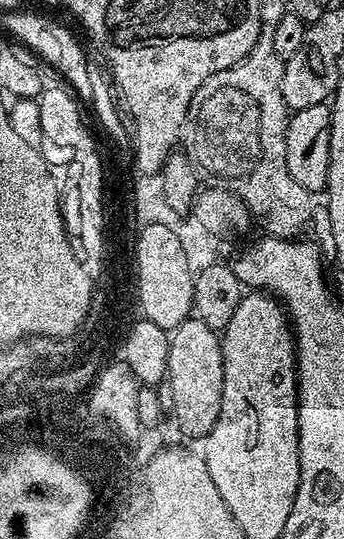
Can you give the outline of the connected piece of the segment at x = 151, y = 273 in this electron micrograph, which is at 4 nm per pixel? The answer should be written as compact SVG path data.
M164 222L145 225L138 229L135 238L135 279L137 308L142 319L157 322L157 326L173 330L192 315L195 307L195 278L185 262L185 253L177 231L169 225L170 223Z

